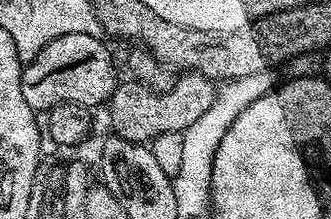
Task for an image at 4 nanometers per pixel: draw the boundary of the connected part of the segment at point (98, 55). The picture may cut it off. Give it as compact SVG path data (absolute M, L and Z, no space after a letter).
M69 33L65 37L57 37L49 41L37 53L37 57L25 64L21 77L21 97L25 97L25 105L29 105L36 113L46 113L53 105L62 103L79 103L88 109L95 109L98 103L106 104L115 92L117 78L115 79L115 67L111 64L111 55L107 47L102 43L102 38L86 35L85 33Z

